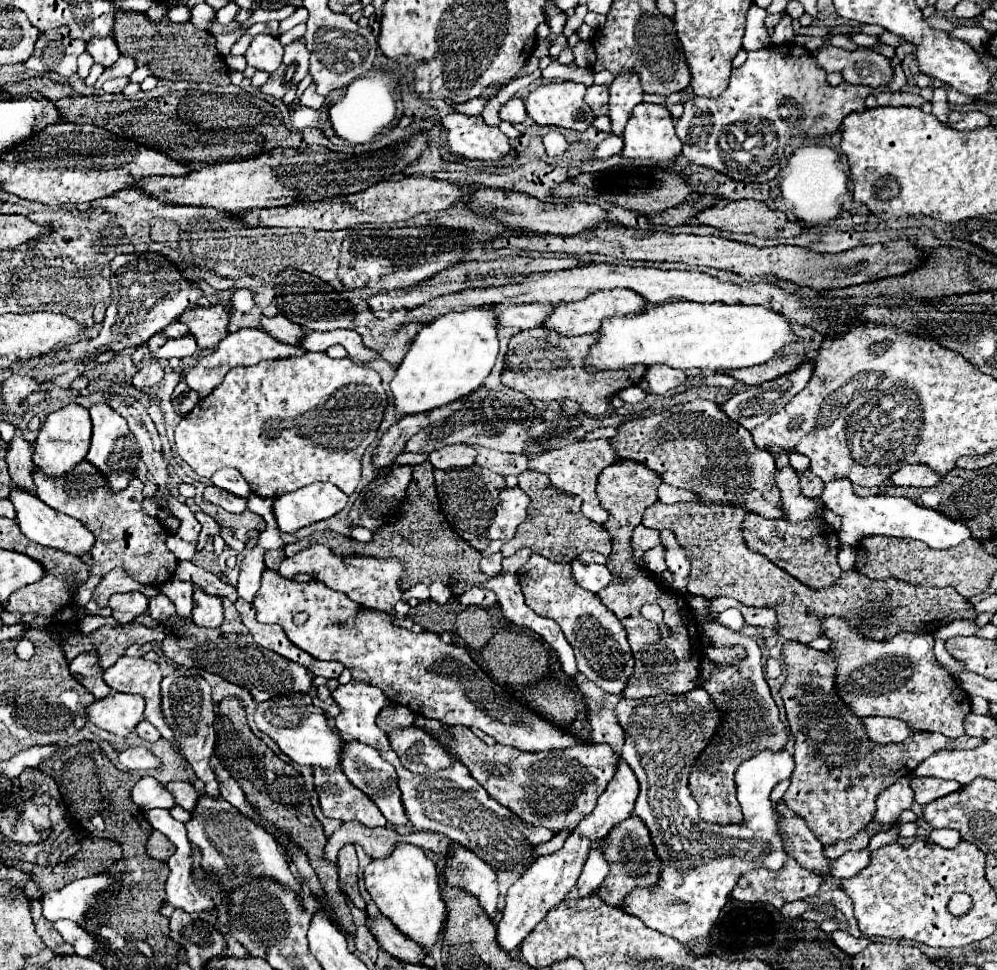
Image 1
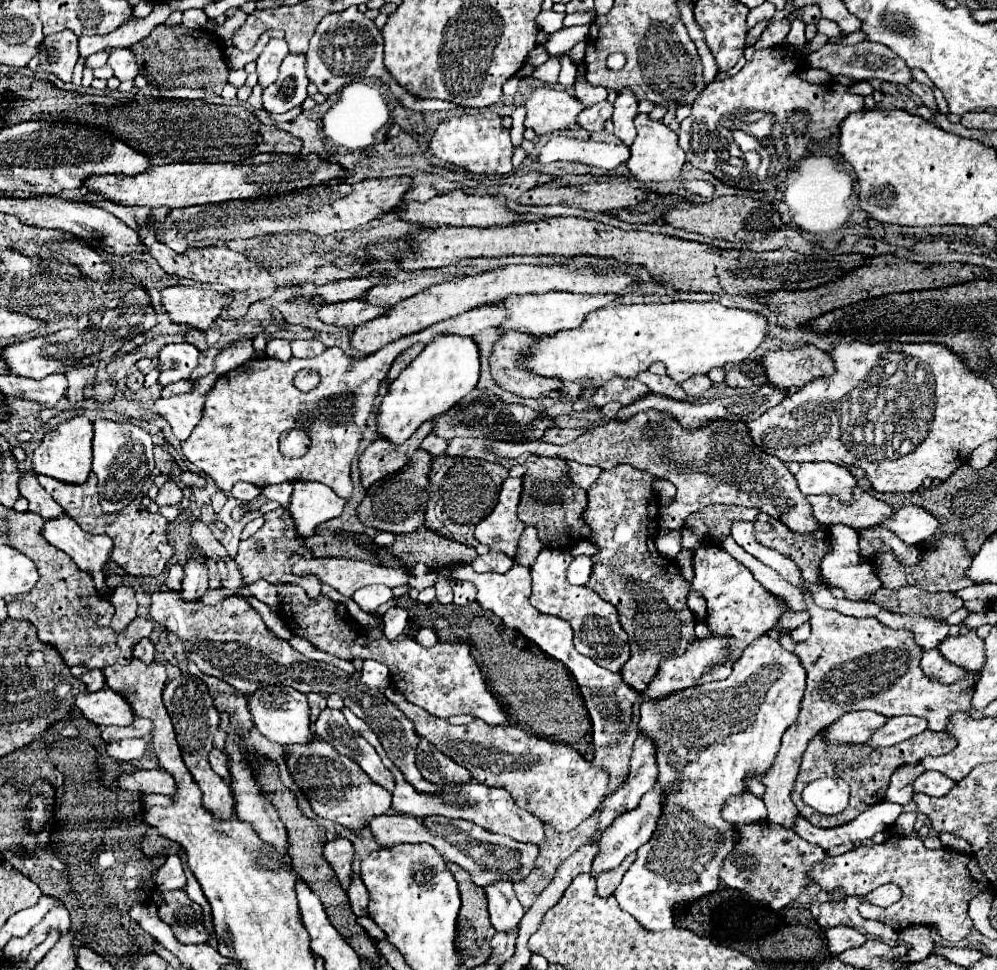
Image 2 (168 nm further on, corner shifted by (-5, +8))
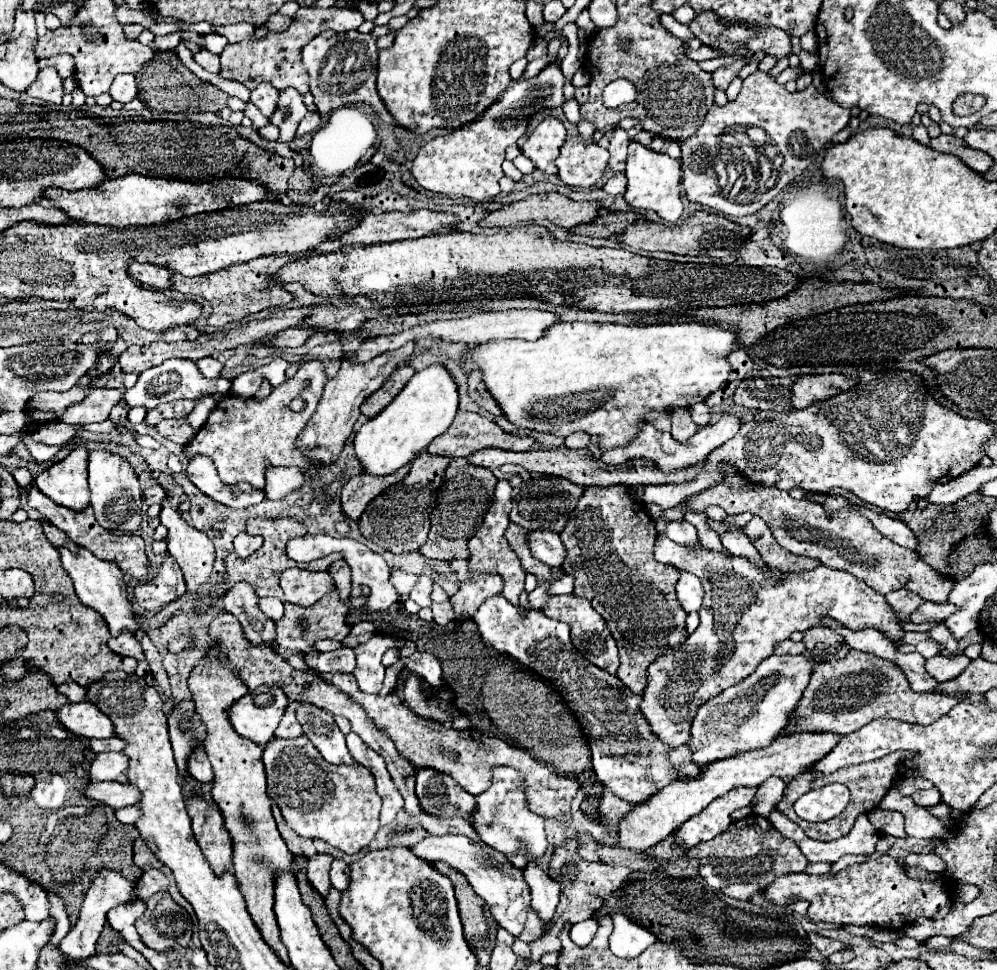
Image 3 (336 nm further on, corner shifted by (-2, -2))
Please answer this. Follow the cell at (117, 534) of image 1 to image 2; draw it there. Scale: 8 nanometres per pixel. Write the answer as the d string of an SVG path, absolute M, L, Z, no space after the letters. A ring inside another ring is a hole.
M91 474L91 478L81 486L57 482L55 478L47 478L47 476L37 476L37 480L47 490L47 494L51 494L51 498L65 510L65 514L69 514L85 532L107 534L113 540L115 548L111 552L111 560L117 562L127 574L159 576L165 570L169 558L173 556L173 548L167 544L167 536L165 536L167 520L161 514L149 514L147 510L139 512L141 496L133 500L127 508L123 508L119 514L103 514L99 506L95 474Z

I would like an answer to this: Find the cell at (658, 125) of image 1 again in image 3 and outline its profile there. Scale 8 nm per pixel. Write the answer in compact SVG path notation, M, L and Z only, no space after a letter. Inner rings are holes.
M636 140L628 146L628 164L626 164L626 194L624 198L638 210L654 210L660 218L678 224L684 204L680 196L680 180L682 180L682 164L676 158L670 158L668 154L656 152Z

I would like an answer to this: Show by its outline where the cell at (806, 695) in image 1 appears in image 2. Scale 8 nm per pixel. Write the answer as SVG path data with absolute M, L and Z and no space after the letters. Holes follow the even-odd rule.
M925 730L919 736L913 736L905 742L899 742L895 746L889 748L867 748L863 744L851 744L851 746L829 746L827 742L823 742L823 738L815 736L801 760L801 770L797 774L795 786L791 790L791 800L797 806L799 814L803 818L807 818L811 824L819 826L819 828L835 828L835 826L843 826L847 822L851 822L851 818L857 818L863 810L867 810L867 806L873 806L875 802L883 802L885 800L885 790L889 786L889 778L891 774L905 764L917 764L921 758L925 756L941 756L947 754L955 748L955 740L951 736L947 736L945 732L931 732ZM823 776L839 776L843 778L849 786L851 786L851 798L849 798L849 806L847 810L835 815L819 814L817 810L811 810L811 806L805 806L801 802L801 790L805 788L805 784L823 778Z

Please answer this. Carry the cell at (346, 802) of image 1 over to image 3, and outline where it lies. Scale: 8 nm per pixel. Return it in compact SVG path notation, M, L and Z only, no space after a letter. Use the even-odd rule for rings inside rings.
M276 738L272 740L272 744L268 744L264 748L262 754L264 760L264 768L266 768L266 776L268 776L268 796L280 806L288 826L306 838L322 838L328 844L340 848L342 852L346 852L348 856L360 854L374 838L374 834L380 828L380 806L382 806L382 798L376 794L376 784L374 784L374 776L370 774L368 768L360 766L360 764L352 764L352 766L334 766L330 762L326 762L322 758L322 754L316 750L316 746L306 738Z

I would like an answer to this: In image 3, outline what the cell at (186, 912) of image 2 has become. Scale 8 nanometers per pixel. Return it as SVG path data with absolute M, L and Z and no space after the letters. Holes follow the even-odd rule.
M158 892L146 900L148 910L136 920L136 930L142 942L158 952L168 952L174 946L188 948L192 938L192 920L188 912L172 900L168 892Z

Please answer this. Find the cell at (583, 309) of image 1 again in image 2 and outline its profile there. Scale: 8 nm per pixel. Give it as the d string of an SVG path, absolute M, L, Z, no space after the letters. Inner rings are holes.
M549 292L549 294L529 294L523 298L507 298L501 304L507 310L507 318L503 320L503 326L499 330L505 334L509 330L525 332L533 336L543 334L555 334L559 330L571 330L581 326L585 316L593 310L605 308L609 302L619 300L617 294L571 294L571 292Z

